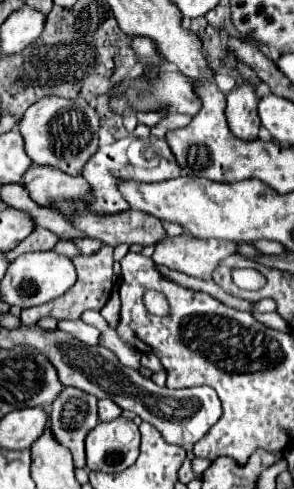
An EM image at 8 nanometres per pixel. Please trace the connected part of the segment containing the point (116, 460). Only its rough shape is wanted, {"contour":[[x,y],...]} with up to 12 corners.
{"contour":[[130,419],[100,421],[86,437],[88,469],[118,473],[140,453]]}

